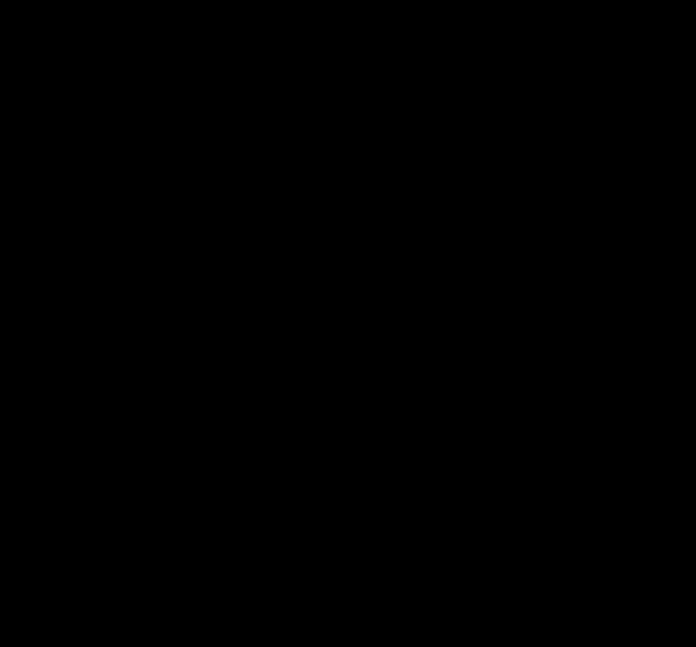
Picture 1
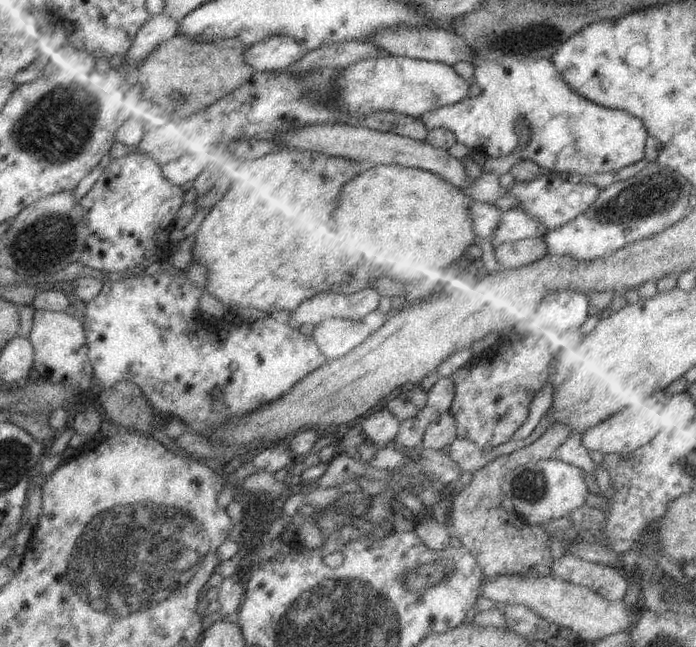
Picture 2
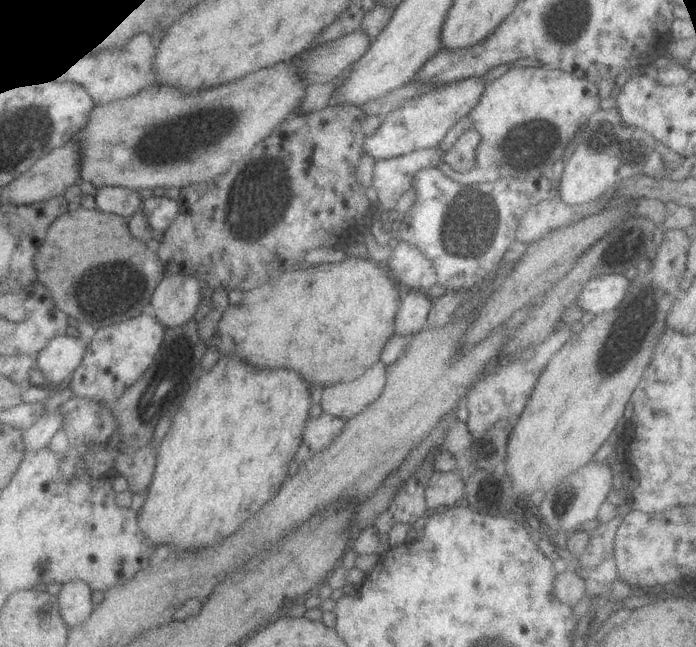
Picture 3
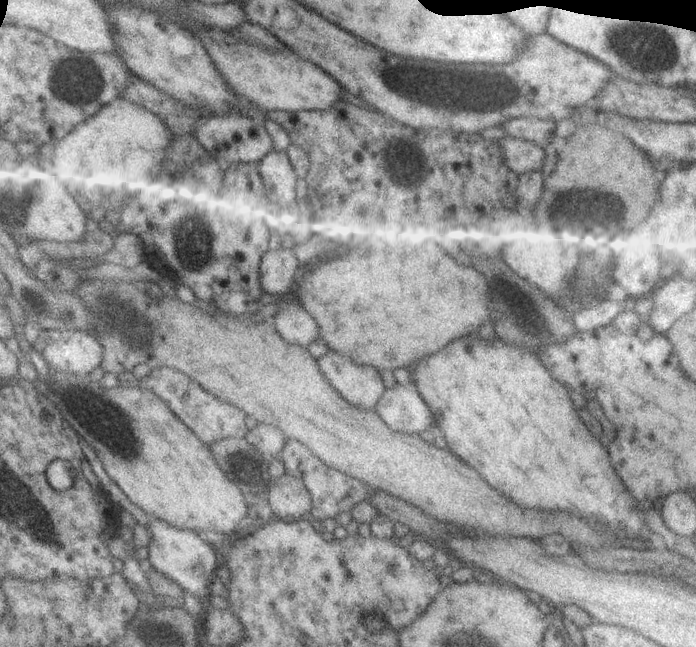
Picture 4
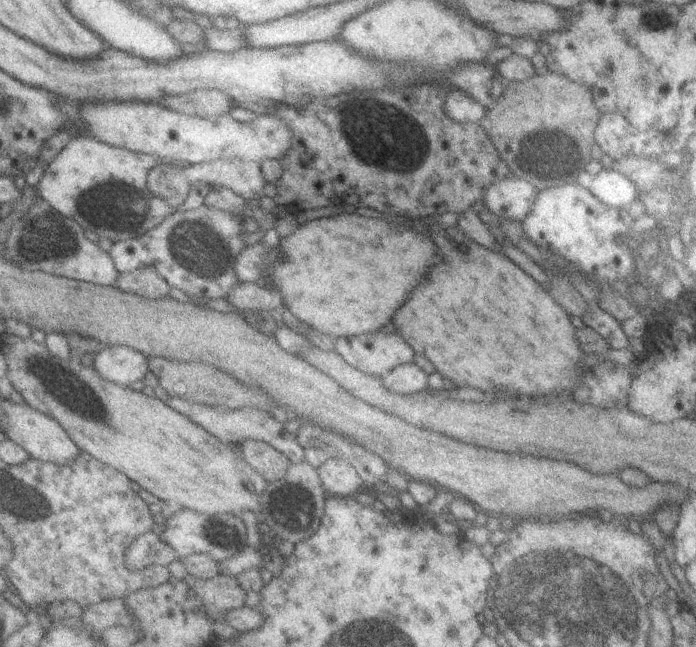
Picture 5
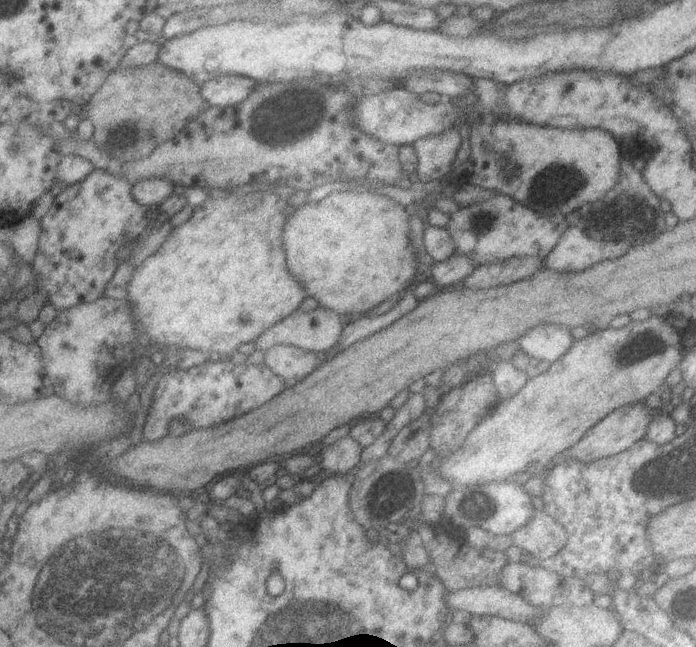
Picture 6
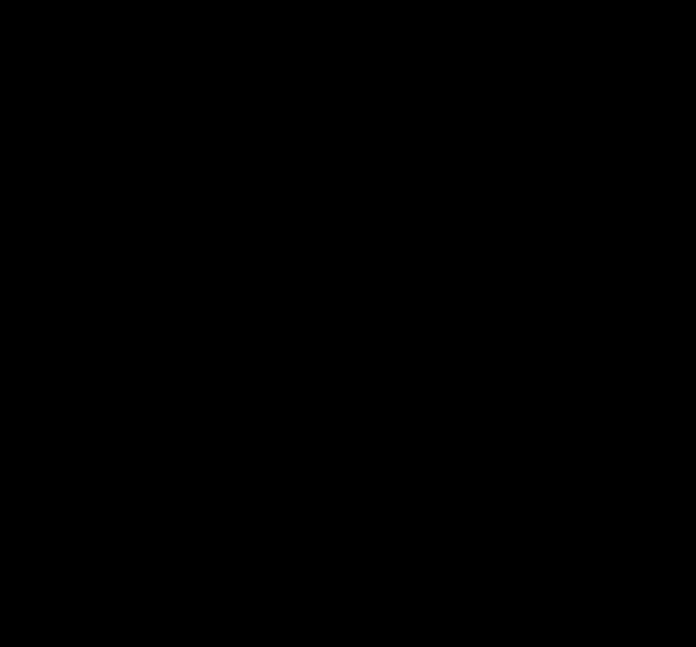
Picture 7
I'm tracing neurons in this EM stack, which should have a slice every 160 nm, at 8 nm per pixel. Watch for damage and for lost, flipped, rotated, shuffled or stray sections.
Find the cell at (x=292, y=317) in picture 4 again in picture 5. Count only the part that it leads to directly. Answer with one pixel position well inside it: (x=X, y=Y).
(x=246, y=297)

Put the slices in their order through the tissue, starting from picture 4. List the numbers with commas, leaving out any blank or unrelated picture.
4, 3, 5, 6, 2

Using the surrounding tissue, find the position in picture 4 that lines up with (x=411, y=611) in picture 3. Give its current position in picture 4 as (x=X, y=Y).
(x=351, y=604)

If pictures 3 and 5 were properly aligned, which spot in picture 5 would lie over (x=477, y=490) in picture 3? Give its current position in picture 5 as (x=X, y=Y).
(x=311, y=493)

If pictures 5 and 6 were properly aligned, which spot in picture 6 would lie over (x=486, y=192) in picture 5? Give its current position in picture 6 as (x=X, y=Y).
(x=190, y=173)

